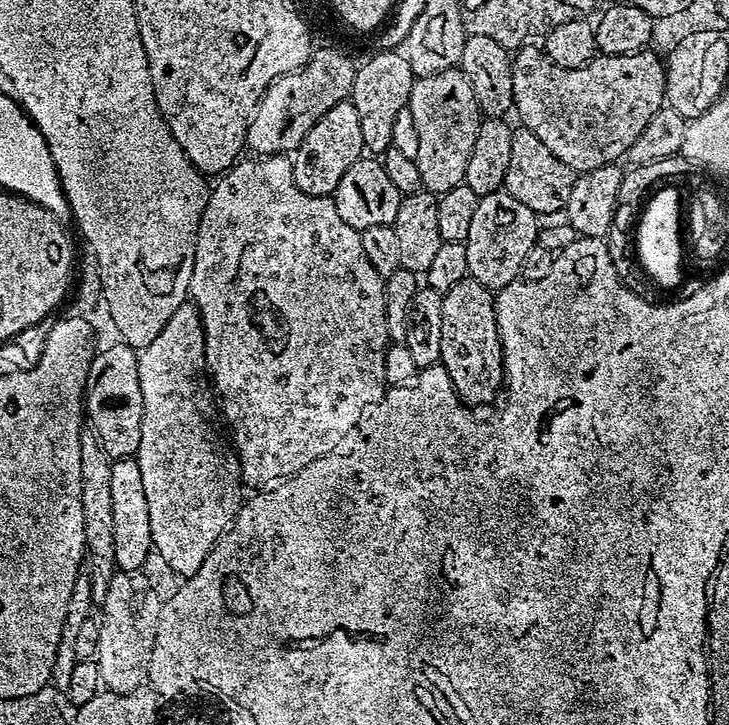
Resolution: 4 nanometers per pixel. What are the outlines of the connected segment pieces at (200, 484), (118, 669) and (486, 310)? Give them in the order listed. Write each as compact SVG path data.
M186 302L182 306L178 306L178 310L174 310L174 314L170 314L170 322L166 322L166 326L162 326L162 334L158 334L158 338L154 338L154 342L150 342L150 346L139 349L138 382L144 384L144 389L142 390L142 442L138 442L138 450L134 457L138 462L138 470L142 470L142 486L146 489L146 502L150 502L150 534L152 535L152 547L155 555L157 557L160 555L180 575L180 578L194 575L198 570L198 566L202 566L206 554L210 554L210 550L214 550L218 538L228 529L228 525L231 524L234 517L238 514L242 503L242 495L240 496L240 488L242 489L240 460L236 457L231 443L225 437L223 440L220 437L219 430L216 429L218 412L214 407L214 396L210 391L210 384L205 379L205 376L202 322L200 321L196 305Z
M115 571L102 603L104 613L98 616L100 629L94 659L100 683L110 692L129 692L141 687L148 678L150 654L158 634L158 614L162 600L156 597L151 582L144 575L143 571Z
M464 276L462 282L458 282L455 286L450 286L450 290L443 292L441 298L441 354L439 364L444 367L446 374L450 374L452 384L456 388L461 401L469 406L488 406L492 399L499 397L502 392L504 382L504 355L502 354L502 346L500 345L500 331L498 330L498 322L496 321L496 302L494 299L493 289L482 286L482 282L475 280L473 276Z

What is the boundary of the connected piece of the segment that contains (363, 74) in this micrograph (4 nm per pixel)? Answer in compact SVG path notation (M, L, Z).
M403 51L376 52L356 69L354 86L350 97L354 110L358 110L358 122L362 126L362 142L372 154L382 154L393 147L392 135L396 132L396 119L408 107L414 77L410 62L406 62Z

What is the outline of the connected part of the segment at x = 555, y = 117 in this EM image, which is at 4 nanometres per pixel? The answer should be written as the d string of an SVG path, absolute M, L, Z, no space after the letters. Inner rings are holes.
M524 46L512 56L512 106L515 115L520 115L519 123L525 128L529 128L534 134L538 134L539 140L551 150L557 158L562 158L562 162L566 162L566 166L570 166L573 172L579 174L581 172L589 172L595 168L601 168L607 164L615 164L630 150L630 146L634 146L634 142L638 138L638 134L642 134L642 130L646 130L646 122L650 122L650 118L654 118L654 114L658 114L658 110L665 107L664 98L664 60L656 57L652 50L635 52L632 56L601 56L597 55L588 65L582 68L563 68L558 66L551 58L544 53L539 47L528 48Z

